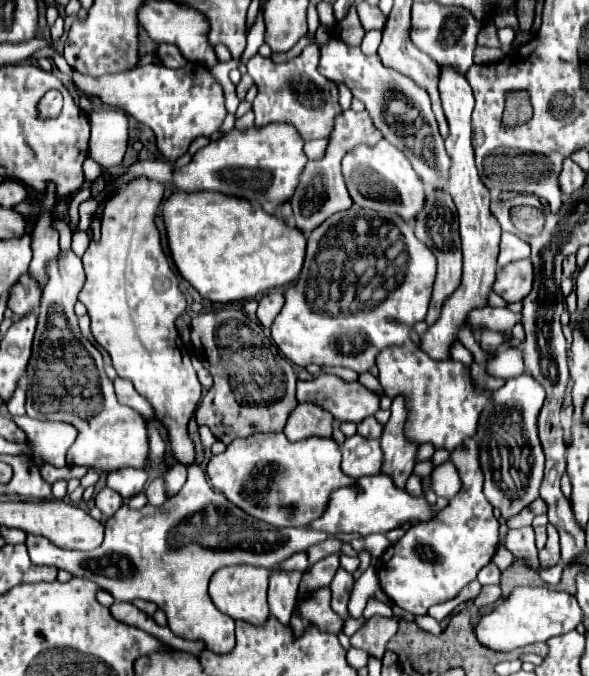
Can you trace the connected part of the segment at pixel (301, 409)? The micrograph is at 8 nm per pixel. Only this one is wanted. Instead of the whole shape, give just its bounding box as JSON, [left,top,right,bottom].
[283,402,333,440]

